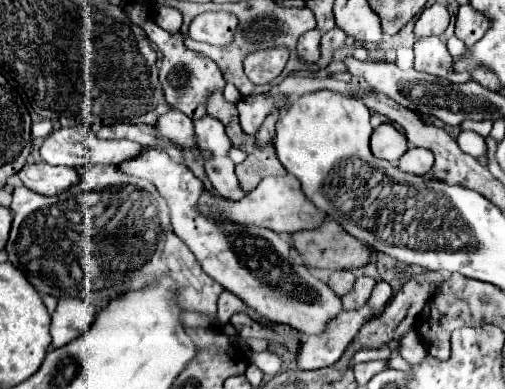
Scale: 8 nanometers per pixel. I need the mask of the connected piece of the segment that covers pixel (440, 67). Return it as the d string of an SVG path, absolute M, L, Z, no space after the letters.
M437 36L419 38L415 42L415 70L445 78L452 83L466 83L472 80L468 72L453 70L453 58L445 42Z

